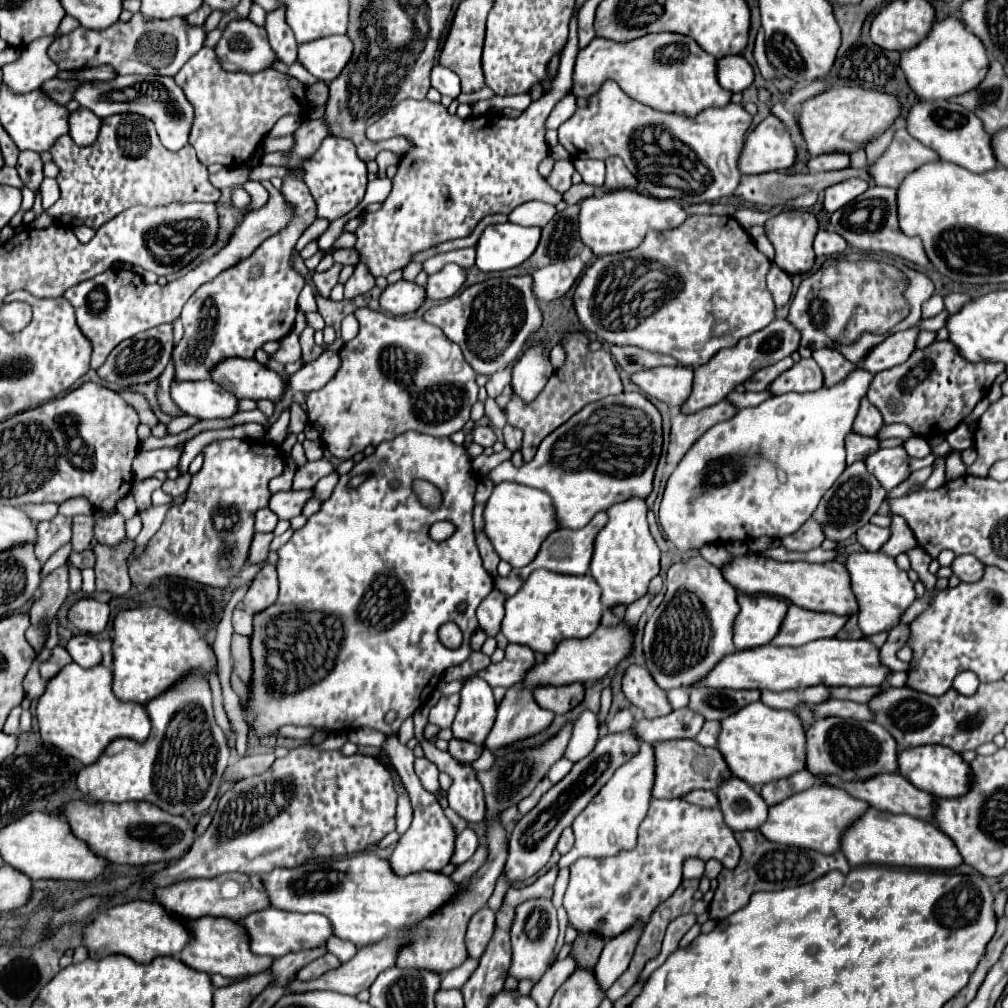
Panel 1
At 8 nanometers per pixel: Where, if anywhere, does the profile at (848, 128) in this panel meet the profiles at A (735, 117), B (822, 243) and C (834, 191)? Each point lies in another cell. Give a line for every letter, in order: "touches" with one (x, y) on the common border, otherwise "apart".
A: apart
B: apart
C: apart

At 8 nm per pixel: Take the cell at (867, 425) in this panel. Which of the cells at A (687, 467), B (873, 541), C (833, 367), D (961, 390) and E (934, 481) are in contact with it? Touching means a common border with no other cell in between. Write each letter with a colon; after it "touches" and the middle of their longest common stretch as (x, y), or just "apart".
A: touches (856, 413)
B: apart
C: apart
D: touches (876, 408)
E: apart

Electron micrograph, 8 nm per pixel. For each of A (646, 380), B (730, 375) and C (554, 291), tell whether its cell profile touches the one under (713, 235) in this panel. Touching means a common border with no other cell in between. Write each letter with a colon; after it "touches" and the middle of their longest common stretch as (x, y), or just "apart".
A: touches (687, 366)
B: touches (736, 343)
C: touches (580, 275)

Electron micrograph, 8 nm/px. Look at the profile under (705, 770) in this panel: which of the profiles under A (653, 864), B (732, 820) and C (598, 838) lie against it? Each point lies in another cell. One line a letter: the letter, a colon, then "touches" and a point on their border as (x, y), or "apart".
A: touches (668, 798)
B: touches (722, 780)
C: touches (653, 770)

